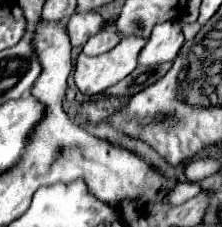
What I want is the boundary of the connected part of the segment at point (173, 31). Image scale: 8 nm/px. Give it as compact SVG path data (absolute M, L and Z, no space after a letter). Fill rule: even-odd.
M164 22L152 30L148 44L142 48L138 56L138 64L156 66L162 62L170 62L178 56L184 44L184 34L180 22Z

